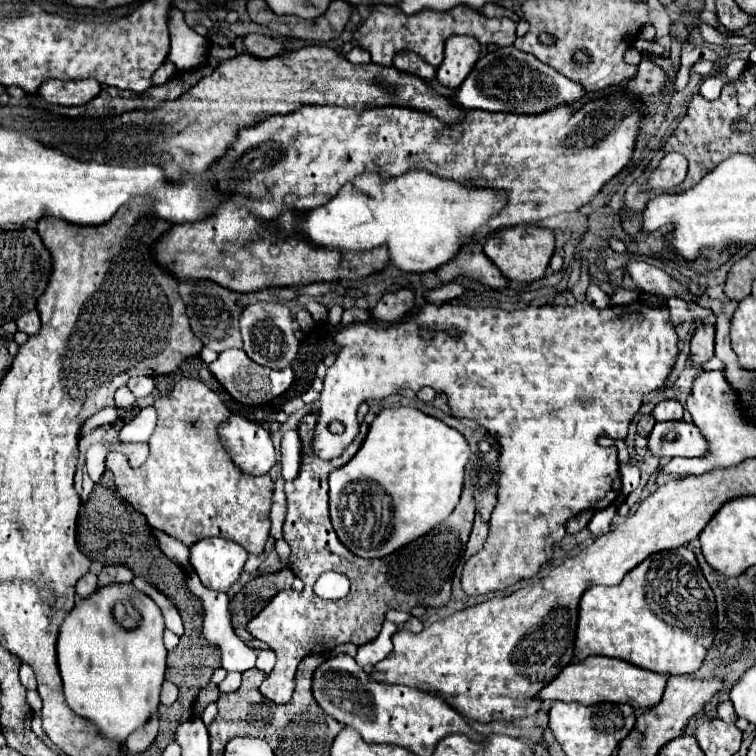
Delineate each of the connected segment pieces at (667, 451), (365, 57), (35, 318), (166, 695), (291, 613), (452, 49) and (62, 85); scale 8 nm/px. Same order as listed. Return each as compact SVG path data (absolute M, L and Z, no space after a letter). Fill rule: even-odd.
M665 421L655 423L647 437L649 451L655 457L701 457L705 453L705 439L693 423L687 421Z
M353 47L348 53L342 52L342 55L345 59L351 61L351 63L367 63L367 61L371 61L369 53L365 49L361 49L361 47Z
M35 309L23 313L15 323L17 323L19 331L25 331L27 335L35 335L35 333L39 331L39 325L41 325L41 323L39 323L39 313L37 313Z
M171 681L163 683L163 691L161 691L161 703L163 705L173 705L177 699L177 687Z
M313 413L303 417L303 421L299 423L299 435L303 441L303 461L301 461L301 471L297 475L295 481L285 483L285 493L287 493L287 517L283 523L283 539L289 543L291 547L291 555L289 555L289 563L291 563L291 571L301 577L301 581L305 583L305 589L301 593L297 591L281 591L257 617L253 617L247 623L247 631L269 645L269 649L273 649L273 653L277 655L277 663L275 669L265 677L265 681L261 683L261 693L275 701L275 703L287 703L291 699L293 687L295 687L295 673L299 661L309 655L309 653L325 653L331 651L335 645L339 643L355 643L365 645L375 641L375 637L381 631L381 623L383 617L389 609L397 609L397 611L411 611L415 605L425 605L425 607L441 607L449 601L451 595L451 577L453 577L453 569L457 567L459 559L463 557L463 549L467 545L469 533L471 533L471 525L473 525L473 517L475 517L475 501L471 497L471 491L465 489L461 495L459 505L453 509L453 513L433 531L429 531L427 535L419 537L417 541L393 551L387 557L381 559L361 559L357 555L353 555L347 547L343 547L337 539L337 533L331 525L331 517L329 517L329 497L327 497L327 477L331 471L343 467L345 463L349 463L355 453L359 451L359 447L363 445L365 437L367 437L367 429L369 425L363 423L361 425L361 433L357 435L357 439L345 449L345 453L333 461L323 461L313 453L313 447L309 447L309 441L313 441L313 431L315 431L315 421L313 421ZM325 571L339 571L343 575L349 577L351 581L351 591L339 599L339 601L327 601L321 599L313 593L313 583L317 581L317 577Z
M449 37L445 43L445 59L437 69L437 81L449 89L457 89L475 61L479 59L479 43L473 37Z
M49 79L41 85L39 95L51 105L85 105L101 91L101 85L95 79L83 81L57 81Z

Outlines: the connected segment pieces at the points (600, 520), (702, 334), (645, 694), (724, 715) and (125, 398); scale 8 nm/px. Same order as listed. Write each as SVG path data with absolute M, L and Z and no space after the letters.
M609 505L607 509L601 509L601 511L597 511L595 515L593 515L593 519L589 521L589 531L593 533L593 535L603 535L603 533L607 533L609 529L611 529L611 517L617 513L617 507L615 505Z
M703 325L695 331L691 339L691 361L695 367L701 367L705 361L713 357L713 339L715 339L713 325Z
M589 657L581 663L571 663L565 667L565 671L541 691L541 699L547 701L579 701L583 705L595 705L603 701L611 703L629 703L633 709L647 709L661 701L663 687L667 683L669 675L665 673L653 673L643 667L631 665L623 659L611 659L611 657Z
M731 701L719 703L719 707L717 707L717 713L719 713L719 717L721 717L725 723L735 723L735 721L737 721L737 715L735 715L735 711L733 711L733 705L731 705Z
M119 387L115 393L115 405L119 409L127 409L135 403L135 395L129 391L129 387Z

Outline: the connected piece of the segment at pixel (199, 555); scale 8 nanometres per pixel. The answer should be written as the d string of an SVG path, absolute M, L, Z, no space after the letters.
M209 537L191 547L191 565L205 587L227 591L241 575L249 553L231 539Z

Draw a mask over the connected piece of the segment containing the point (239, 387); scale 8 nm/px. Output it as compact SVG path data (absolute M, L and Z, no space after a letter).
M227 349L227 351L223 351L209 365L209 369L217 377L217 381L231 393L233 399L237 399L239 403L251 407L259 407L261 403L267 403L267 401L279 397L293 383L293 371L291 371L291 367L285 367L285 369L269 369L269 367L257 365L257 363L253 363L247 357L247 353L243 349Z

